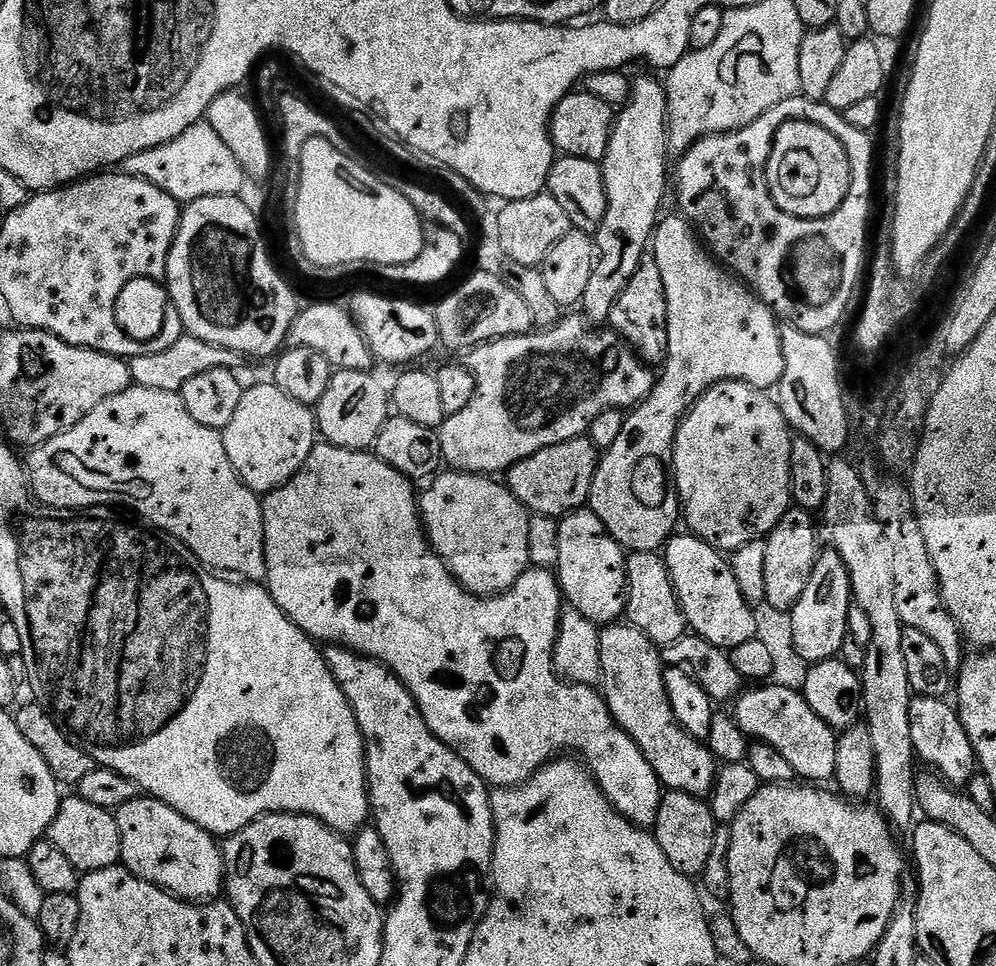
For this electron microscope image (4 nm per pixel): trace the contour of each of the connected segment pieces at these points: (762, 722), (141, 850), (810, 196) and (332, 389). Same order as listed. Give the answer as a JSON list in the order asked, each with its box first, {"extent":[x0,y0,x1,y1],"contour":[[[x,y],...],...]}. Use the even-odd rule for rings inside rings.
[{"extent":[734,683,837,782],"contour":[[[765,683],[741,691],[734,701],[734,719],[745,736],[753,741],[769,744],[790,766],[794,766],[797,777],[804,782],[831,781],[834,777],[834,758],[836,757],[837,733],[806,702],[799,691],[787,688],[784,684]]]},{"extent":[114,798,224,902],"contour":[[[137,798],[126,802],[115,809],[114,815],[118,822],[118,834],[122,838],[120,858],[123,867],[138,878],[189,902],[212,902],[219,897],[216,895],[224,892],[224,854],[217,837],[211,832],[202,830],[202,826],[190,822],[190,818],[182,818],[178,810],[151,798]]]},{"extent":[764,120,851,219],"contour":[[[791,120],[779,128],[768,154],[764,184],[784,213],[804,219],[829,216],[845,201],[851,181],[850,162],[836,135],[808,120]]]},{"extent":[314,371,390,452],"contour":[[[333,371],[326,394],[314,406],[316,426],[325,441],[339,448],[349,448],[355,452],[371,449],[378,438],[378,430],[387,422],[390,415],[390,392],[371,371]]]}]

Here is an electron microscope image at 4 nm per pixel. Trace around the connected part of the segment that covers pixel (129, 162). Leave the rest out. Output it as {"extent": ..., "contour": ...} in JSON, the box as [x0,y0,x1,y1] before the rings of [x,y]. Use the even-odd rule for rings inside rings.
{"extent":[122,122,246,202],"contour":[[[207,122],[190,126],[190,130],[178,134],[178,138],[162,146],[142,150],[142,154],[126,158],[122,168],[127,175],[142,178],[158,186],[158,190],[166,190],[166,194],[181,202],[211,196],[240,196],[246,183],[238,158],[234,158],[233,152],[226,147],[226,142],[218,138],[214,126]]]}

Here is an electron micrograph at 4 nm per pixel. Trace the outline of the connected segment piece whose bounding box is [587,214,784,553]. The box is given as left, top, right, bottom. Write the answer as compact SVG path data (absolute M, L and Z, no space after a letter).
M674 215L667 218L663 217L656 226L651 243L652 255L658 262L658 270L661 271L663 286L666 289L667 300L667 326L668 326L668 358L662 365L662 371L659 373L656 385L650 390L650 394L641 404L636 405L624 417L624 425L615 439L614 444L602 452L599 457L596 473L590 486L587 507L591 508L598 518L602 518L602 526L610 530L610 534L621 544L629 553L633 552L660 552L664 545L672 539L677 531L676 523L679 525L682 520L682 509L680 507L680 495L676 493L676 482L672 470L672 447L676 441L676 435L680 429L680 424L684 421L684 415L692 409L706 394L708 388L713 388L716 384L721 384L727 380L740 380L743 384L749 384L752 388L761 390L772 390L779 385L784 369L784 355L782 354L782 342L780 341L781 325L778 323L775 313L767 308L763 301L748 286L742 282L737 282L708 252L699 242L697 235L683 217Z

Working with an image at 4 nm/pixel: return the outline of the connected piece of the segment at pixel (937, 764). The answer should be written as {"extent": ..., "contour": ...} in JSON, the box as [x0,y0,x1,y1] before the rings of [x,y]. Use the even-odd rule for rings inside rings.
{"extent":[910,695,977,789],"contour":[[[913,695],[910,702],[910,738],[919,763],[929,764],[931,771],[949,787],[967,789],[970,778],[977,775],[976,751],[960,721],[960,713],[947,699]]]}

